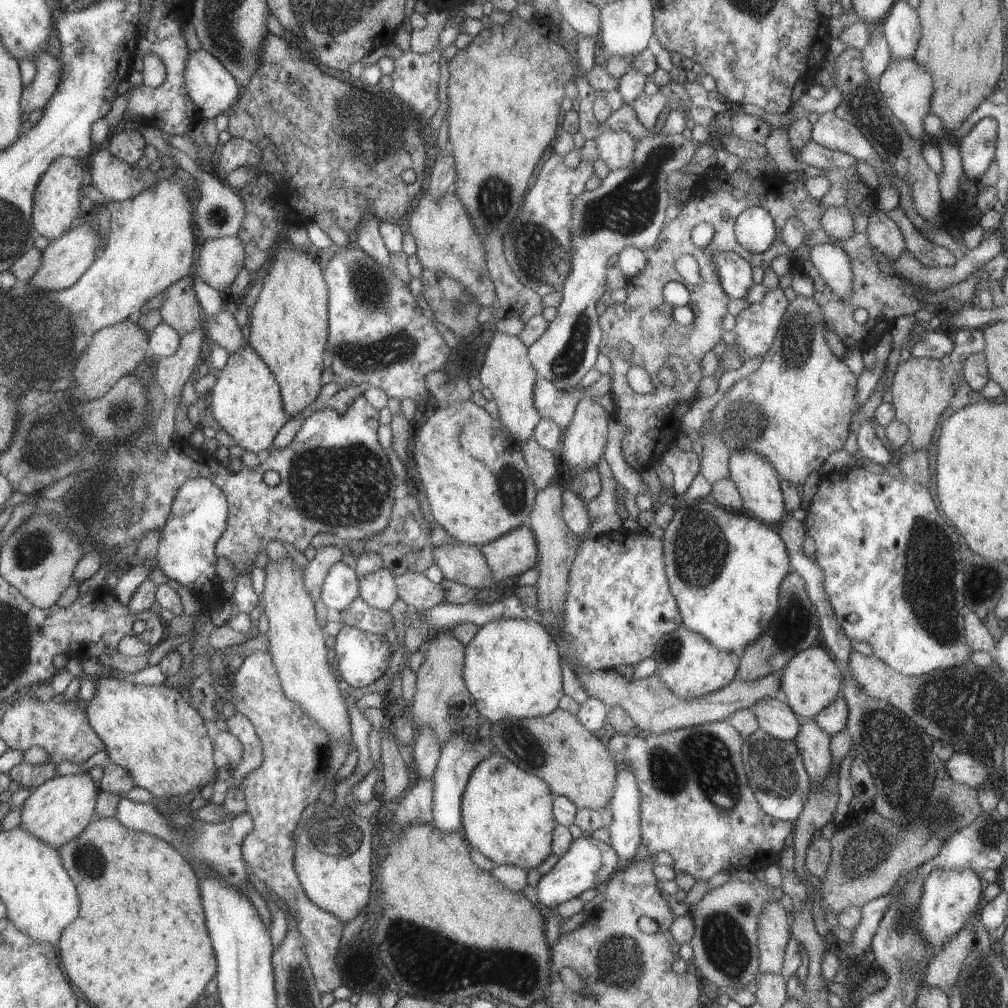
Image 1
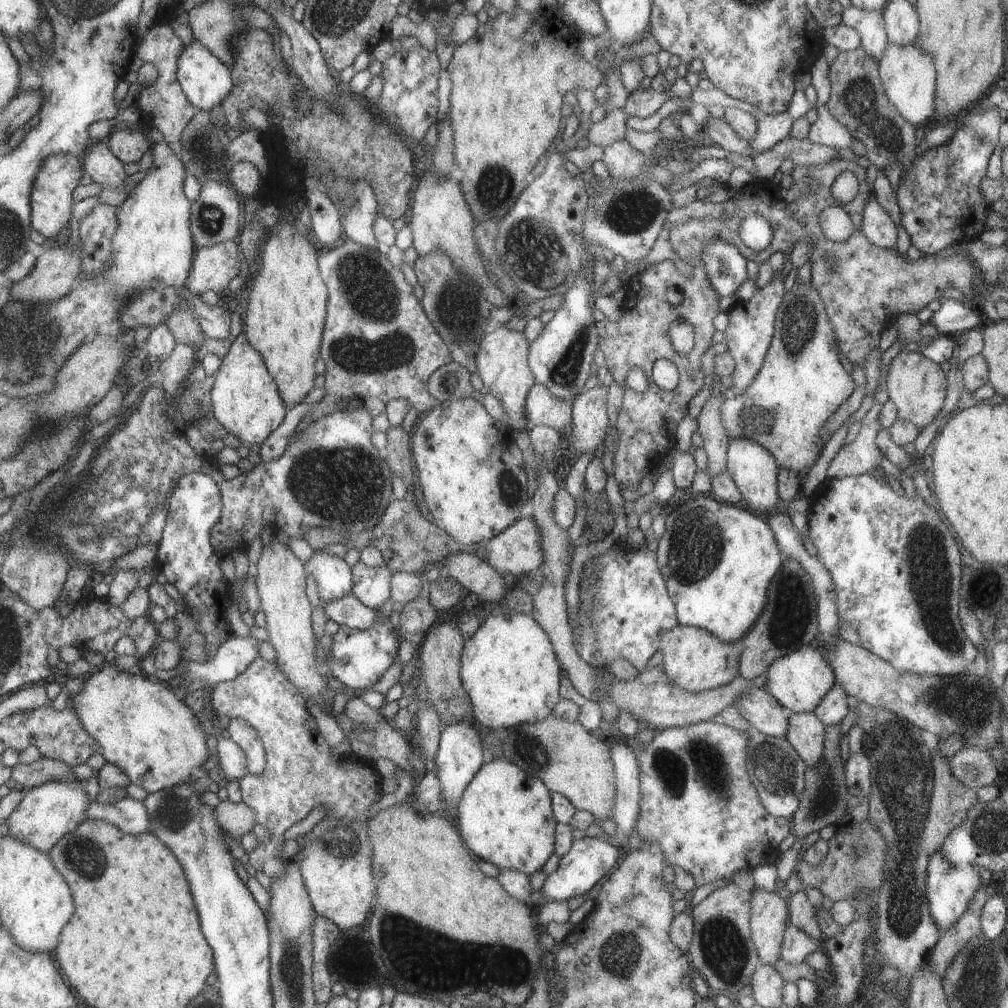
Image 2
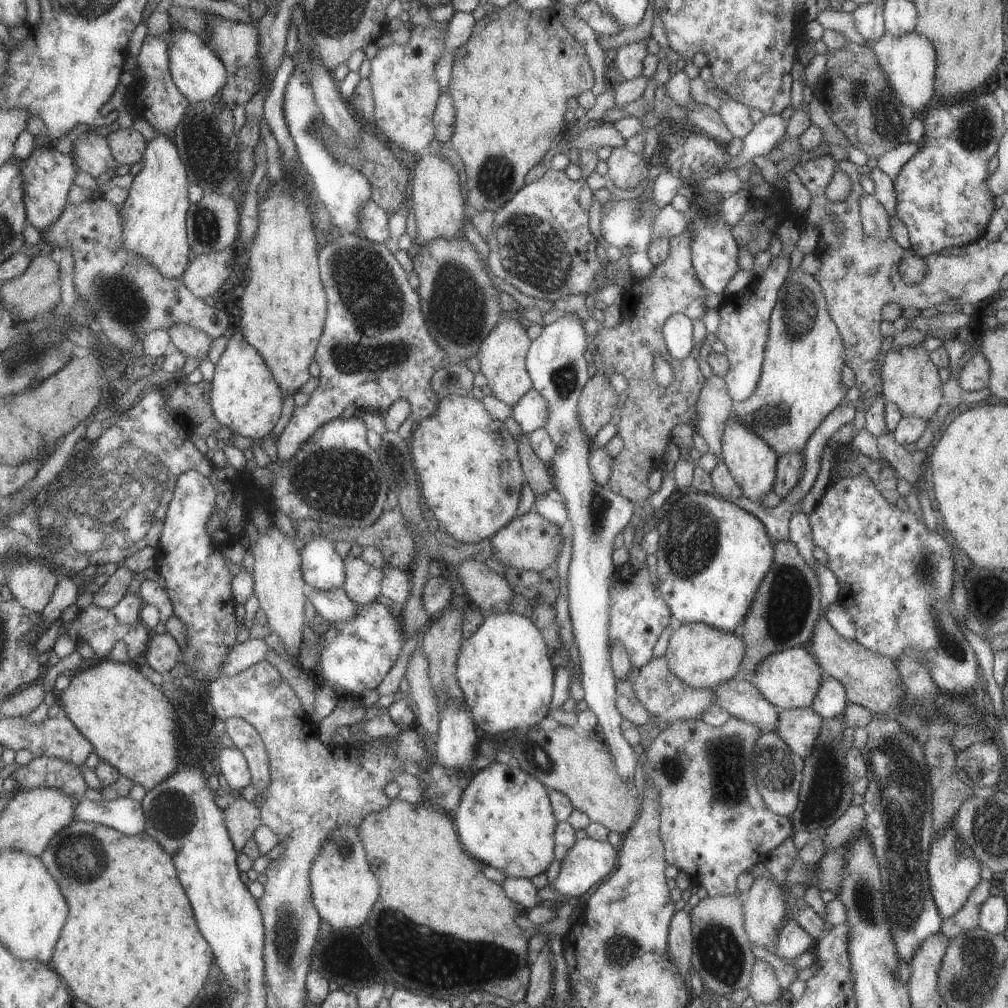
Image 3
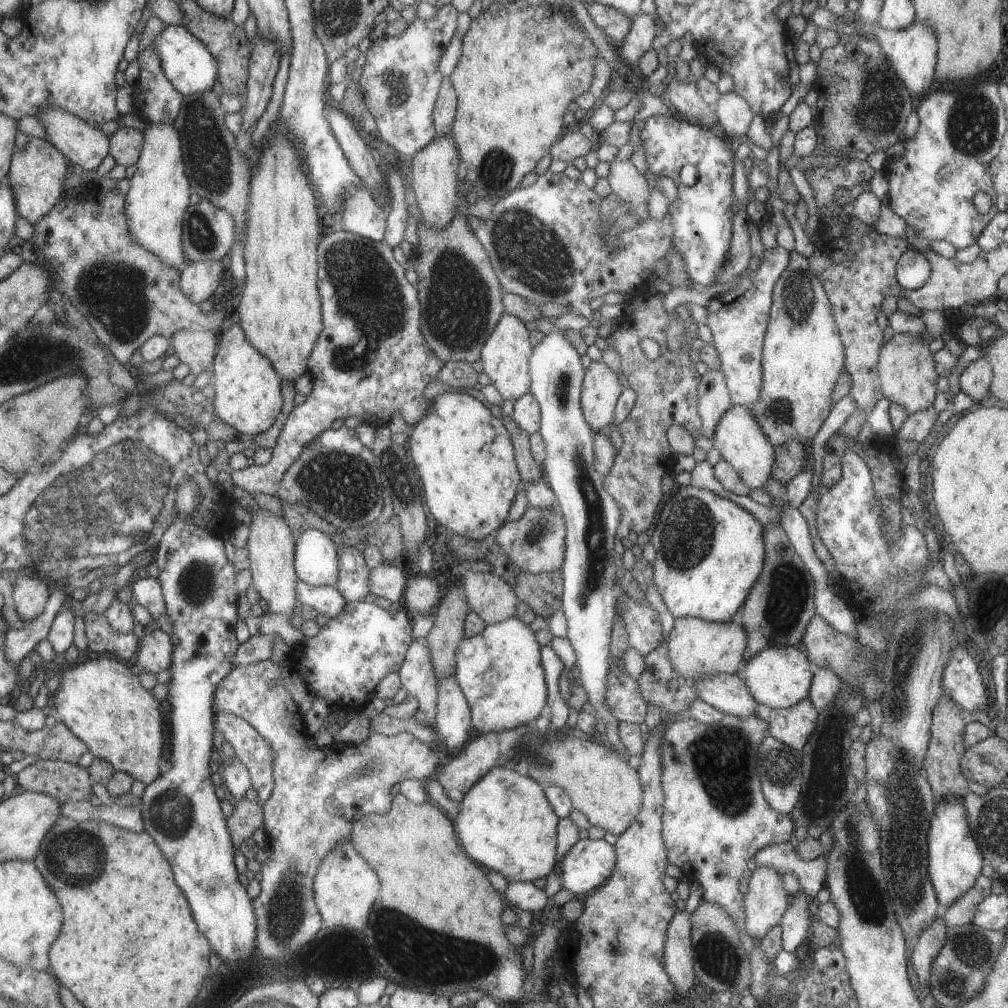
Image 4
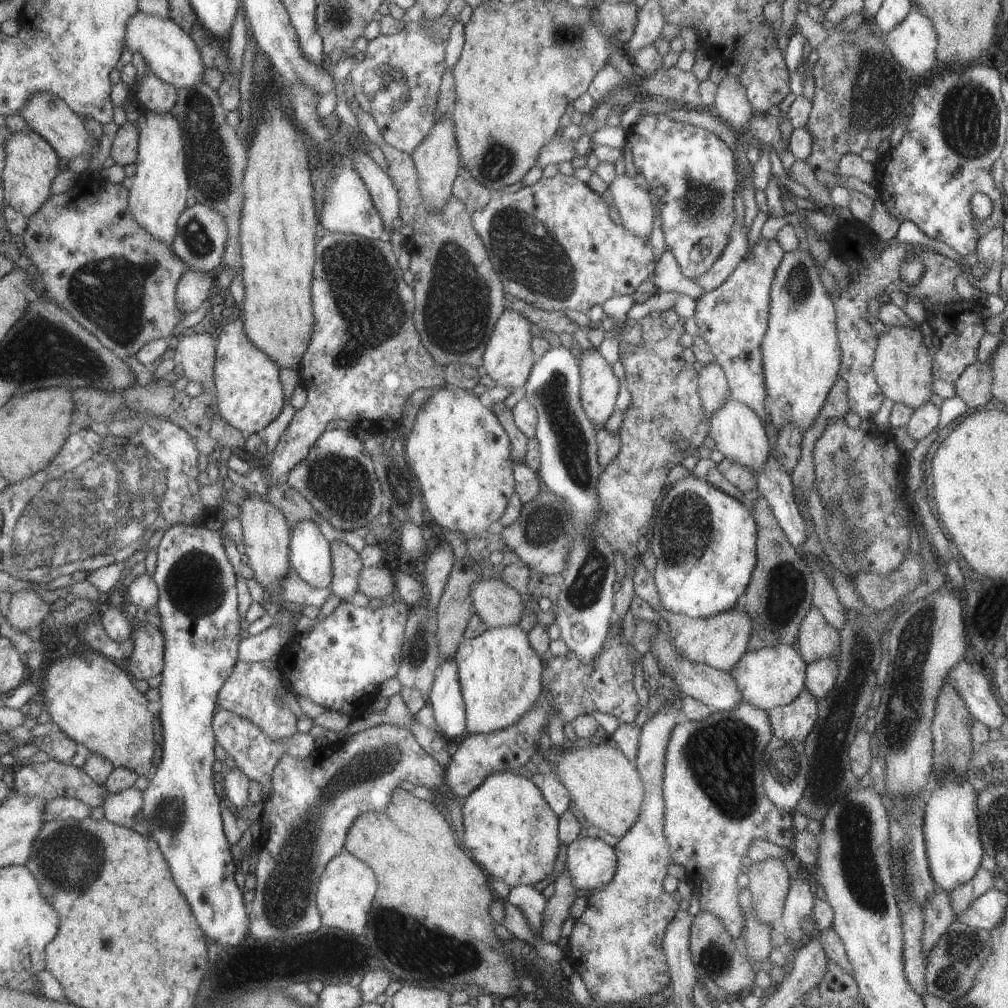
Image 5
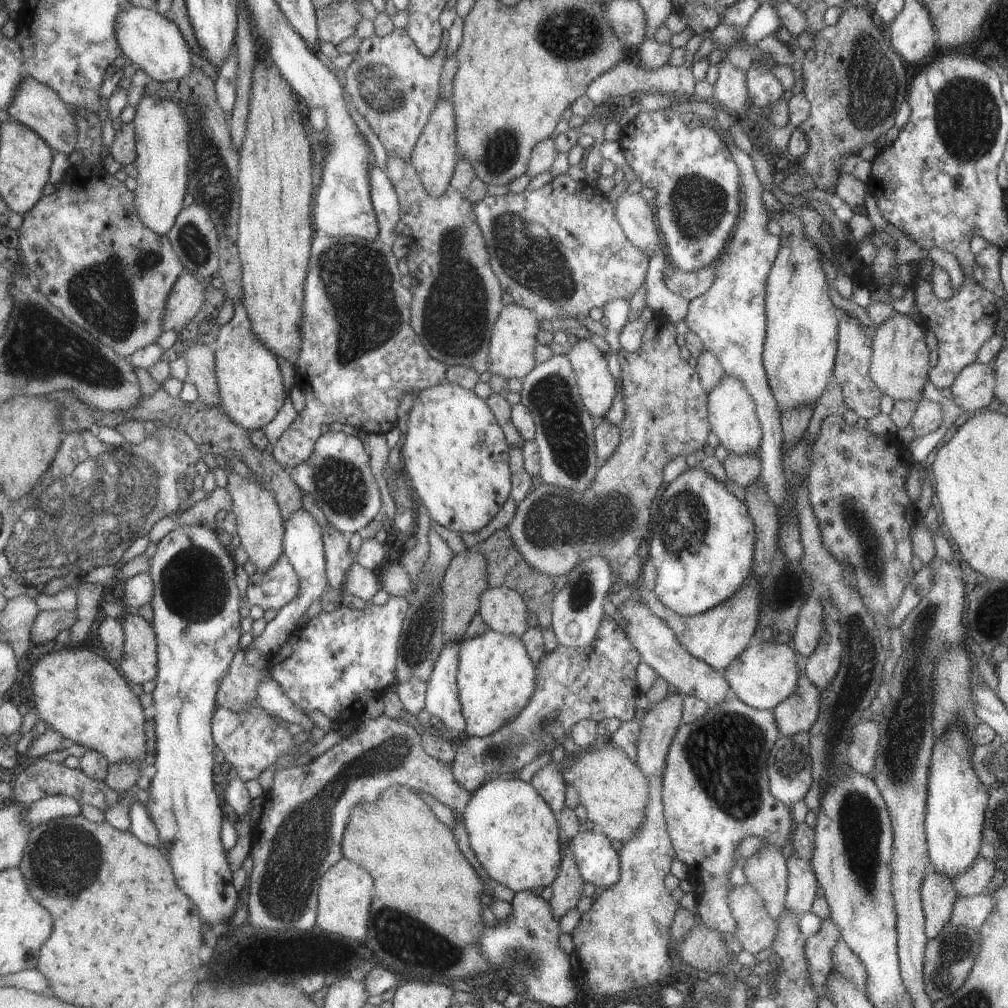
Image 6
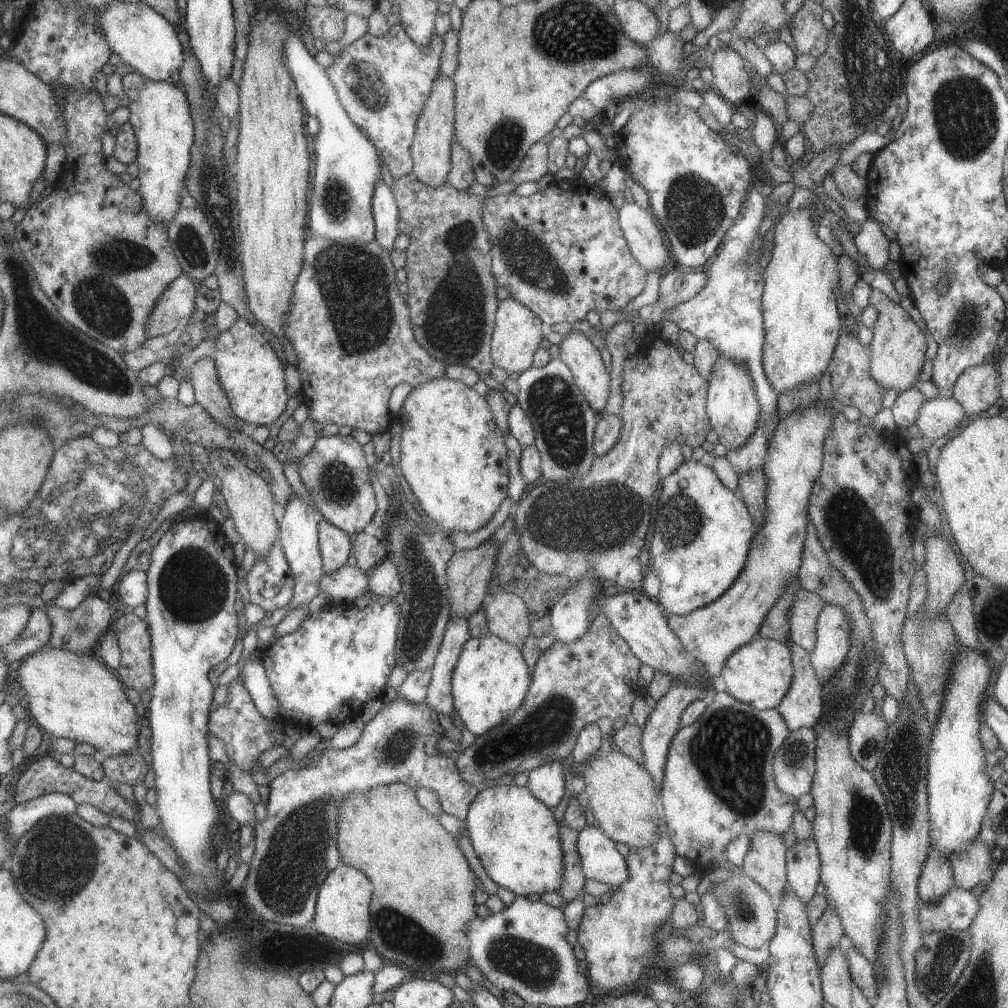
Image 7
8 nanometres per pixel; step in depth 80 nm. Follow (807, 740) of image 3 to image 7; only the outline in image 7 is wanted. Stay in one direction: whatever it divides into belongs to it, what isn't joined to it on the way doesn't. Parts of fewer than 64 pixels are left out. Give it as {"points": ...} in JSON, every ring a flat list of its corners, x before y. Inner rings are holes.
{"points":[[793,642,787,646,792,662,792,679,776,709,791,732,801,727,812,728,822,717,824,700,822,685,810,665,810,652]]}

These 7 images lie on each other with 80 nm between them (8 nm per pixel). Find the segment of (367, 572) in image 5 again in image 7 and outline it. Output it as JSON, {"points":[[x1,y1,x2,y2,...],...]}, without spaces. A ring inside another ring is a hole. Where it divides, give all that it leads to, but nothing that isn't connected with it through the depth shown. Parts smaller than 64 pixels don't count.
{"points":[[345,564,333,572,323,572,318,578,317,586,319,595,323,595,330,602,352,603,357,596,368,591,367,574,357,566]]}

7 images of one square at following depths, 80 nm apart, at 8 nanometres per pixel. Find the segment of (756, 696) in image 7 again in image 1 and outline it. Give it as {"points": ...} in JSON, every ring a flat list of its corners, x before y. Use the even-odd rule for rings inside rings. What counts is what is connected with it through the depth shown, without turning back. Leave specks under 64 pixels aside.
{"points":[[813,645,799,652,797,656,789,659,776,676,781,680,778,693,780,699,797,714,797,717,804,719,813,719,821,708,833,704,842,687,841,672,836,668,832,656,829,656,821,646]]}

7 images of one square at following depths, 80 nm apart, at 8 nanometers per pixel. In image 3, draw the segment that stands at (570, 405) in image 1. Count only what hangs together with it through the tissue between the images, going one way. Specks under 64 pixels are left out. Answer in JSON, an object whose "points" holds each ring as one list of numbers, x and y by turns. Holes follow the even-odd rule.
{"points":[[531,388,511,408,509,422,514,422,519,431,529,434,545,424,546,412,546,402]]}

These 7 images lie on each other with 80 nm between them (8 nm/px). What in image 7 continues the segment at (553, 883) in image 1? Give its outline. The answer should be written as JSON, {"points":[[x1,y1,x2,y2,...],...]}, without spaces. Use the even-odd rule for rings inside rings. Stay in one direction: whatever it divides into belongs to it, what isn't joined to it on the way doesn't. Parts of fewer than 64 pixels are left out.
{"points":[[586,824,579,832,576,849,585,878,618,888,628,879,624,857,615,849,615,843,597,824]]}

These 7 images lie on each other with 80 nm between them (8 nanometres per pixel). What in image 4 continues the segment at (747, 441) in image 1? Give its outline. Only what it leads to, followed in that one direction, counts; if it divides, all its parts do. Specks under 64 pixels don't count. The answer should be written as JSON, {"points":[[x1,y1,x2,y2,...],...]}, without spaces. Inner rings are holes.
{"points":[[794,250,788,252,787,264,784,266,784,269,780,272,780,275,777,277,777,280,773,285,771,298,772,301,768,312,766,331,762,342,762,361,760,364,762,368,762,385,760,388,759,398,747,408,753,413,757,424,759,424,759,426,763,429,765,436,767,436,769,442,773,446,781,445,788,438,795,438,803,444,806,441,811,441,812,436,817,432,819,426,821,426,821,423,823,420,825,420,825,417,831,409,831,406,833,406,831,393,834,384,836,383,838,374,844,368,843,345,841,344,840,336,833,318,831,303,827,298,826,292,824,291,817,274,809,271,807,266,807,258,805,258,803,255,798,254]]}

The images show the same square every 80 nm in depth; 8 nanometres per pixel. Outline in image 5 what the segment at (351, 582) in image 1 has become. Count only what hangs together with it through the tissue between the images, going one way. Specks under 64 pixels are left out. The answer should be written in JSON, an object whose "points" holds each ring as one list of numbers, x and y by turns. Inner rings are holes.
{"points":[[311,519,290,528,288,564,311,588,327,589,332,579,330,548,327,539]]}

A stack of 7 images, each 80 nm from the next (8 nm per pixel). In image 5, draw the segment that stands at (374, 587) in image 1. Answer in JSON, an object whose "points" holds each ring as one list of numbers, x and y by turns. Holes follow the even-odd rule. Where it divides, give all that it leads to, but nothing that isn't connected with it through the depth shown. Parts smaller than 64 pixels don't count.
{"points":[[343,541,328,542,332,579,329,591,341,600,347,601,356,592,356,580,362,564,359,555]]}

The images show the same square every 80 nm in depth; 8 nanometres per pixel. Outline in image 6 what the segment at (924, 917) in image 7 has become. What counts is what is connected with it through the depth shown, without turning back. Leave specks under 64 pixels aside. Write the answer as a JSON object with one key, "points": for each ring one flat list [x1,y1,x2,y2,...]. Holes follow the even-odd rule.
{"points":[[981,892,979,895,955,897,947,924,954,927,967,927,977,930,989,915,994,900,992,894]]}

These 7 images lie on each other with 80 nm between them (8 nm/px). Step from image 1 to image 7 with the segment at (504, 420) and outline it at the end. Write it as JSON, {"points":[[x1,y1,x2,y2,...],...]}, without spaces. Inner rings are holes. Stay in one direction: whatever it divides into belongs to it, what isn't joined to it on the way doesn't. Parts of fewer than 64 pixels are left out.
{"points":[[511,297,498,301,490,340,490,359,494,366,507,373,523,372,531,367,533,353,538,349,543,334,541,321,527,307]]}

